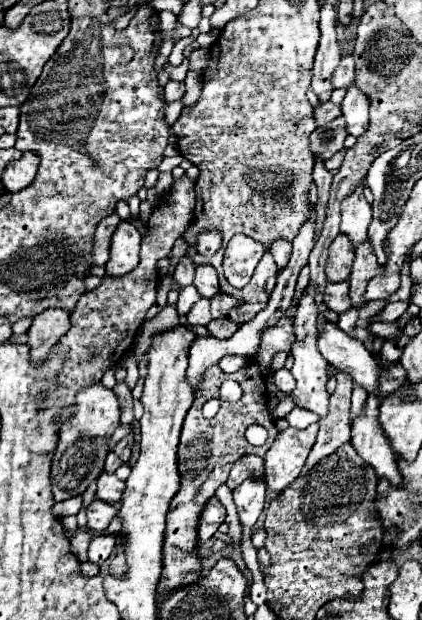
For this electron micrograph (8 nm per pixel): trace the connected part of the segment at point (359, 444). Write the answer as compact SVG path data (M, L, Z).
M368 395L364 413L352 423L352 445L358 455L376 471L380 479L388 479L394 487L402 485L402 475L386 437L378 427L378 407L380 401L374 395Z

